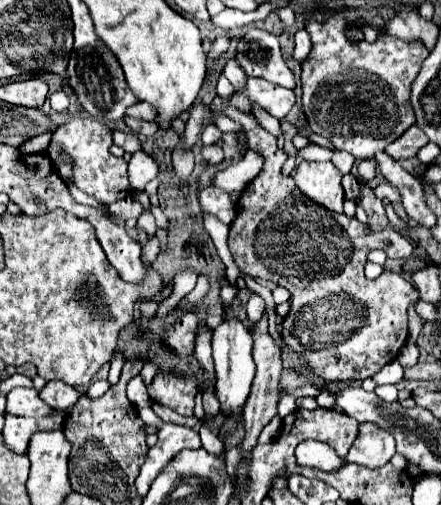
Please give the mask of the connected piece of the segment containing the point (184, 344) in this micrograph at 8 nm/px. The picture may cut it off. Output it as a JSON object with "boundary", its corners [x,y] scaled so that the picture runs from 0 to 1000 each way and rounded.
{"boundary":[[[424,620],[410,636],[401,636],[383,651],[383,659],[374,663],[374,675],[410,703],[429,703],[429,695],[438,691],[438,667],[442,667],[442,624]]]}

